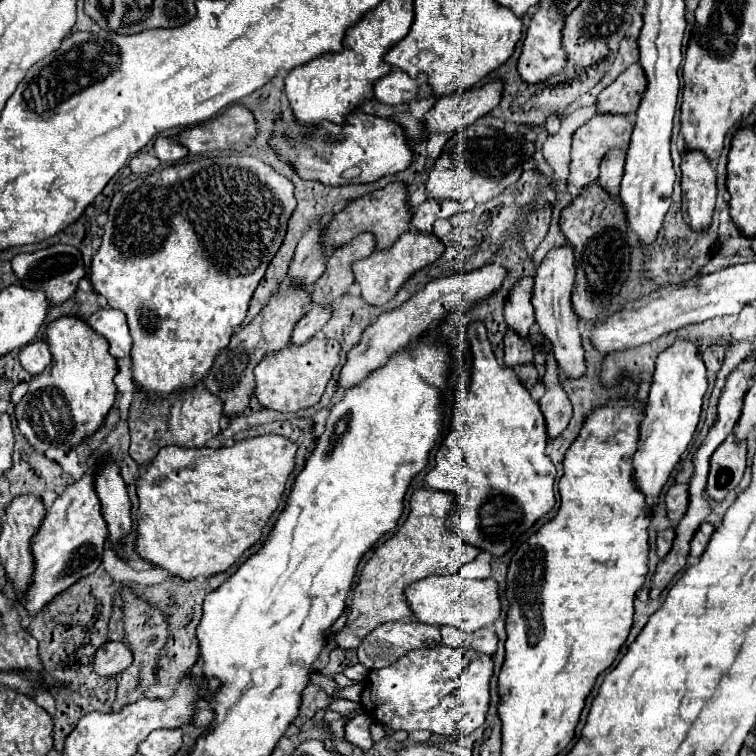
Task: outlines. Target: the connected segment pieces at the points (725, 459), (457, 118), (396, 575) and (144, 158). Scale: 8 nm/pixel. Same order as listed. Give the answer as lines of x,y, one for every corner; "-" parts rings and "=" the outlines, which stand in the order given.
732,434
710,458
710,472
706,484
706,496
714,502
722,502
730,490
734,490
746,468
746,444
734,444
=
496,80
480,88
470,88
464,94
442,96
436,106
426,112
426,134
466,128
500,104
502,90
504,82
=
420,488
412,494
410,514
406,522
398,528
398,532
392,538
388,538
380,548
374,550
372,558
366,562
360,574
360,584
356,586
350,604
348,624
336,636
340,648
356,650
366,634
370,634
374,628
386,622
414,620
412,608
408,606
404,596
408,584
414,584
424,576
458,574
464,564
468,564
478,556
480,552
478,548
464,544
460,536
456,536
446,528
444,522
452,508
456,508
456,498
452,494
426,488
=
138,154
138,156
134,156
134,158
130,160
128,166
130,166
130,170
132,170
134,174
144,176
144,174
156,172
156,170
160,168
160,160
158,160
156,156
152,156
152,154

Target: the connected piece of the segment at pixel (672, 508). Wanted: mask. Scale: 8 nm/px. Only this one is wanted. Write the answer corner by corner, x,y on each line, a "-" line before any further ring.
674,484
668,492
666,492
666,508
668,508
668,518
678,524
686,510
688,510
688,502
690,502
690,494
688,494
688,484

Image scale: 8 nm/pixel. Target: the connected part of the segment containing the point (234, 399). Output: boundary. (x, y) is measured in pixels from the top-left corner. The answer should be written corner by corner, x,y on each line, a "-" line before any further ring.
284,280
280,284
280,288
274,292
274,296
270,298
268,306
246,326
240,326
234,334
232,340
228,344
228,348
224,348
218,356
216,356
216,364
210,368
208,376
204,376
202,384
204,388
218,396
224,402
224,416
232,418
238,416
242,412
248,410
250,406
250,398
254,392
254,368
256,364
266,358
270,352
278,352
284,346
290,344
290,334
294,324
300,320
300,316
304,314
304,306
310,302
310,292
308,290
296,290
288,286
288,280

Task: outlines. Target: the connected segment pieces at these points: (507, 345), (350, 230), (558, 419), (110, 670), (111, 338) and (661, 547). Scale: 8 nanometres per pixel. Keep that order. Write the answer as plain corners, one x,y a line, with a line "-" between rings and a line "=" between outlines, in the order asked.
508,330
504,336
504,352
504,364
510,368
534,360
534,348
530,340
520,340
520,336
516,336
512,330
=
388,184
382,190
376,190
372,194
366,194
354,202
350,202
348,206
344,206
340,212
336,212
332,216
332,220
326,224
324,232
324,248
326,252
334,252
336,248
340,248
342,244
352,242
352,238
356,238
360,232
370,232
376,238
376,248
378,250
386,250
394,244
394,240
398,240
398,236
402,232
408,230
410,224
410,212
408,212
408,204
406,204
406,186
404,184
=
552,350
546,356
546,372
544,372
542,382
544,382
546,394
540,398
538,404
546,418
548,436
554,438
554,436
560,436
560,432
568,426
570,416
572,416
572,404
560,384
560,370
556,366
=
106,642
98,648
94,656
94,670
100,676
116,676
124,672
132,664
132,652
124,646
124,642
=
100,308
96,310
86,324
100,334
102,338
108,340
110,344
110,354
114,358
126,358
130,356
130,334
128,334
128,324
126,316
120,310
112,308
=
666,528
666,530
658,532
656,544
658,544
658,558
664,558
672,548
672,528

